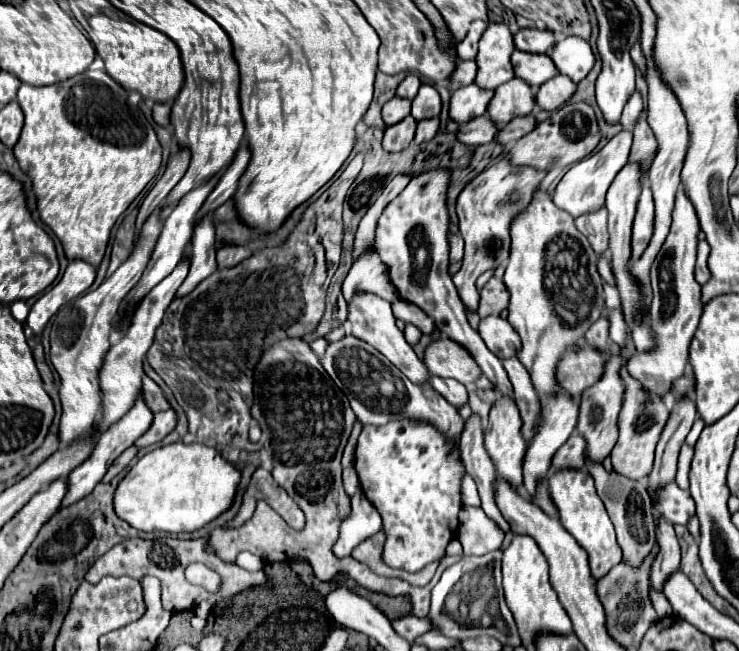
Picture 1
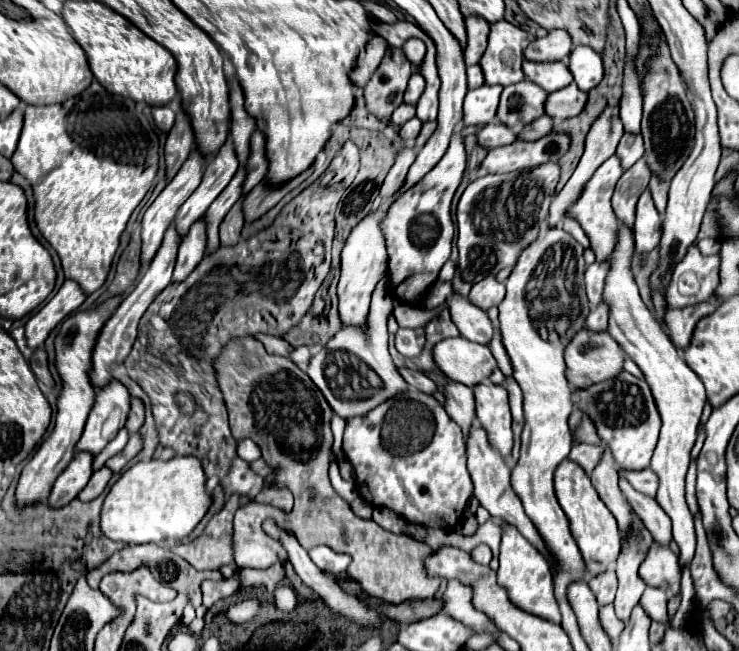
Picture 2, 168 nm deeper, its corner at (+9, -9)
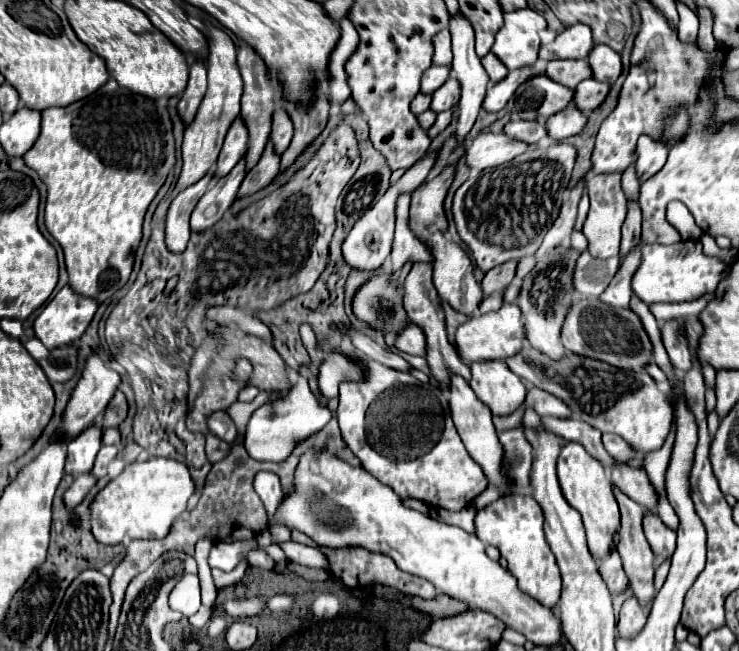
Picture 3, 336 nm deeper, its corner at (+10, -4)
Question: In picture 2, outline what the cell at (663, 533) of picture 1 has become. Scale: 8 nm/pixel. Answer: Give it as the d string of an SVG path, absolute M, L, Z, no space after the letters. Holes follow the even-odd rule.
M620 477L620 491L626 495L626 499L634 507L634 511L640 515L646 529L652 533L654 541L658 545L670 545L670 541L672 541L670 517L666 517L666 513L656 503L656 499L642 497L642 493L634 493L632 485L624 477Z

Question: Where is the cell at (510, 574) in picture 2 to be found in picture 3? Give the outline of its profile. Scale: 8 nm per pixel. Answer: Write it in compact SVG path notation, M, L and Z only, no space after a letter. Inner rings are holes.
M503 494L499 500L477 510L475 534L495 548L509 562L509 572L517 578L517 584L525 594L537 602L553 608L561 596L561 576L555 556L543 534L543 512L531 494Z

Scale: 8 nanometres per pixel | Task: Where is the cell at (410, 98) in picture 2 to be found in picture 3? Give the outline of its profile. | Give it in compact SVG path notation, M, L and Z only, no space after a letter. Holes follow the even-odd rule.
M433 66L433 68L429 68L429 72L425 72L425 76L421 80L421 92L433 94L437 88L441 88L447 82L449 72L451 72L449 66Z

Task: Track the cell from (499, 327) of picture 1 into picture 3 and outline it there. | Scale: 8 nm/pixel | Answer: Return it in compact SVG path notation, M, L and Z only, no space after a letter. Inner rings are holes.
M431 230L427 234L425 246L429 248L429 252L433 256L433 284L439 290L439 296L463 314L469 314L469 316L477 314L477 302L481 302L483 292L475 280L473 262L469 258L469 254L463 250L463 246L451 242L443 232L435 232L435 230Z

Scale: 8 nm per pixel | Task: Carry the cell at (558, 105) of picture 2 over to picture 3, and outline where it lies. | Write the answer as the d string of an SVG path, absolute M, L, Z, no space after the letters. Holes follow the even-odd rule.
M585 80L577 86L577 108L581 108L583 112L591 112L593 108L599 108L607 94L611 90L611 84L605 82L597 82L597 80Z

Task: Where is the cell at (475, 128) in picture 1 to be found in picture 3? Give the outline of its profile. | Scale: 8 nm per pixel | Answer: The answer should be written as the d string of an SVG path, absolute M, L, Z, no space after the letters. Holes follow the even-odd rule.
M511 120L507 126L505 126L505 134L515 138L515 140L521 140L521 142L527 142L527 144L539 144L545 136L547 136L547 130L543 124L539 122L525 122L525 120Z

